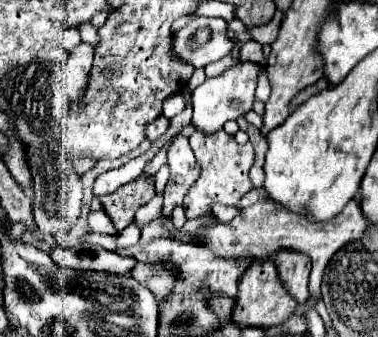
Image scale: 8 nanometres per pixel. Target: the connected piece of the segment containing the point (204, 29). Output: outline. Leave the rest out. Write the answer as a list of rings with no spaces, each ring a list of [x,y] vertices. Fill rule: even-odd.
[[[198,17],[174,35],[174,51],[194,67],[204,67],[226,57],[232,47],[228,23],[220,17]]]

